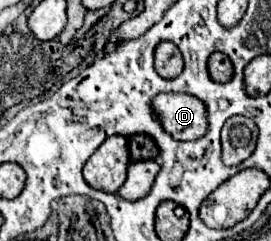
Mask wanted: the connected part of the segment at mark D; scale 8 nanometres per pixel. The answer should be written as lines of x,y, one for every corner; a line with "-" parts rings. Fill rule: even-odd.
158,94
152,102
162,126
176,140
196,140
208,130
208,108
190,94

